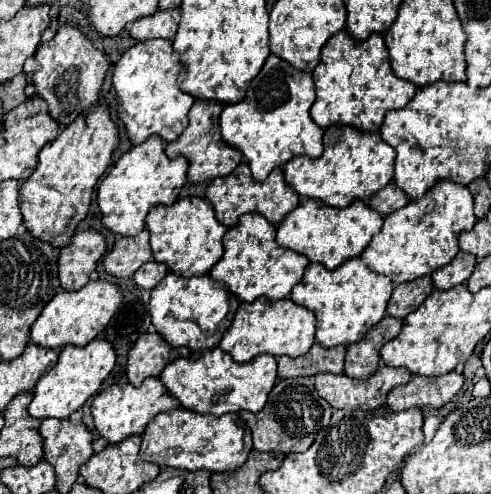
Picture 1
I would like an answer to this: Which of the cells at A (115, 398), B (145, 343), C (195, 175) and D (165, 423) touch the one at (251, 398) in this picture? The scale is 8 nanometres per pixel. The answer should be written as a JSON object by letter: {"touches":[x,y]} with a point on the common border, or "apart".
{"A":{"touches":[168,392]},"B":{"touches":[166,365]},"C":"apart","D":{"touches":[207,413]}}

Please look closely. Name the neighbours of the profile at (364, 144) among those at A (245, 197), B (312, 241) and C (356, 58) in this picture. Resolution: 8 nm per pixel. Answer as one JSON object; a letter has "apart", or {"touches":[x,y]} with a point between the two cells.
{"A":{"touches":[287,183]},"B":{"touches":[331,205]},"C":{"touches":[358,129]}}

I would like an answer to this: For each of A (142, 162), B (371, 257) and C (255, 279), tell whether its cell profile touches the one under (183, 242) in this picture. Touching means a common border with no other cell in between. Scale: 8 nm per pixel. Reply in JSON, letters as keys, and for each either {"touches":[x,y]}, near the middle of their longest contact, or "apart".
{"A":{"touches":[157,205]},"B":"apart","C":{"touches":[223,251]}}

